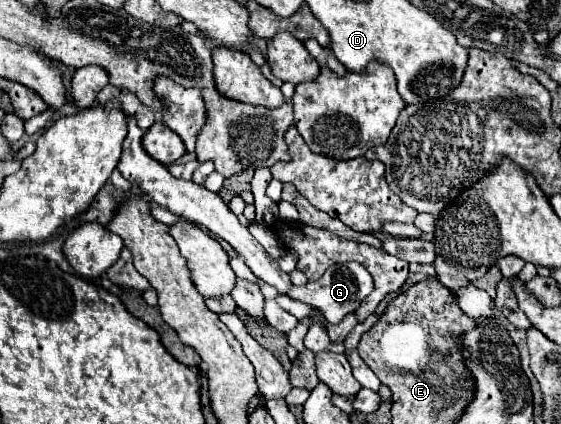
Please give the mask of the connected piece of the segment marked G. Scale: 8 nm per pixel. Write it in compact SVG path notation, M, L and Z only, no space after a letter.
M347 262L347 264L335 264L331 266L319 280L307 282L305 286L291 286L287 290L287 296L293 300L299 300L303 304L309 304L311 308L317 308L323 312L325 320L331 324L337 324L345 314L351 314L359 308L361 300L369 296L373 290L373 278L371 274L357 262Z

